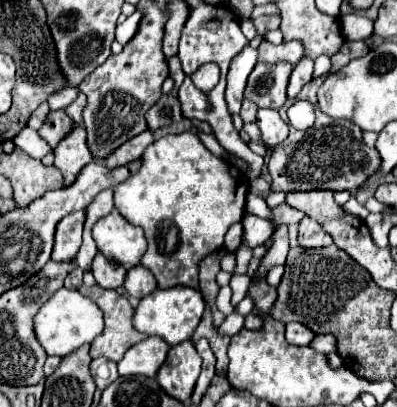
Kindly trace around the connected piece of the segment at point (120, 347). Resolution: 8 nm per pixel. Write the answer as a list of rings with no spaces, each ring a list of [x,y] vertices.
[[[82,285],[78,291],[86,297],[90,297],[102,309],[104,321],[106,321],[104,333],[90,345],[90,355],[94,359],[106,357],[106,359],[112,359],[118,363],[132,345],[146,339],[146,335],[138,333],[132,325],[134,309],[126,297],[118,295],[116,291],[102,289],[98,285],[94,285],[94,287]]]

